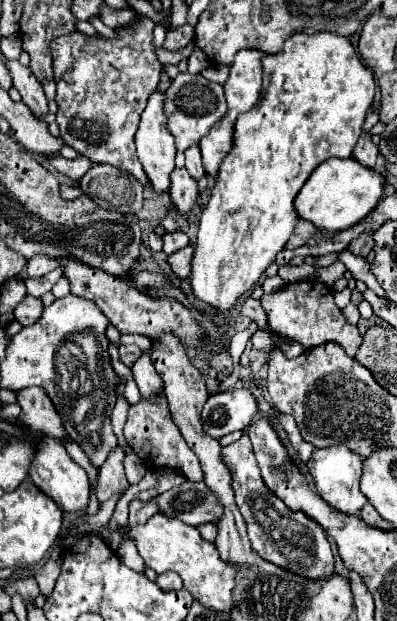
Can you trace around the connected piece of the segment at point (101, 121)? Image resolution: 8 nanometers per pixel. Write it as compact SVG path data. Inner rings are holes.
M141 16L137 24L119 30L117 40L89 38L81 32L59 36L51 44L53 72L57 82L57 124L67 146L91 162L105 162L127 170L145 188L151 186L135 152L135 132L149 92L159 84L163 64L153 44L155 22Z

